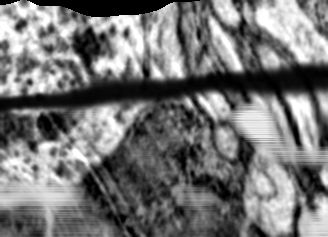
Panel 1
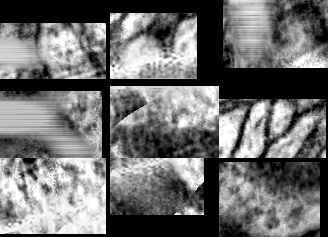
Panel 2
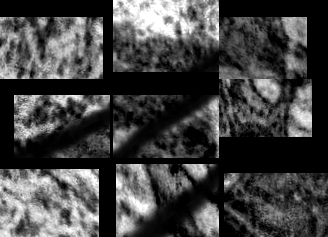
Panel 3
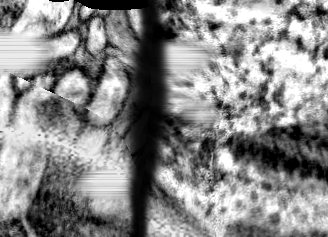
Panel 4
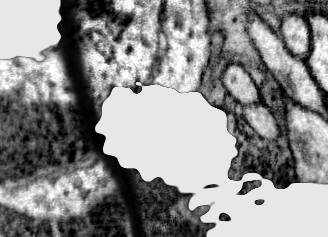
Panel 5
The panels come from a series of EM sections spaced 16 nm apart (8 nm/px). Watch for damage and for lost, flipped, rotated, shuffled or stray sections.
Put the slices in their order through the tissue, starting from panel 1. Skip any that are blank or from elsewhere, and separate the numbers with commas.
1, 3, 2, 5, 4

